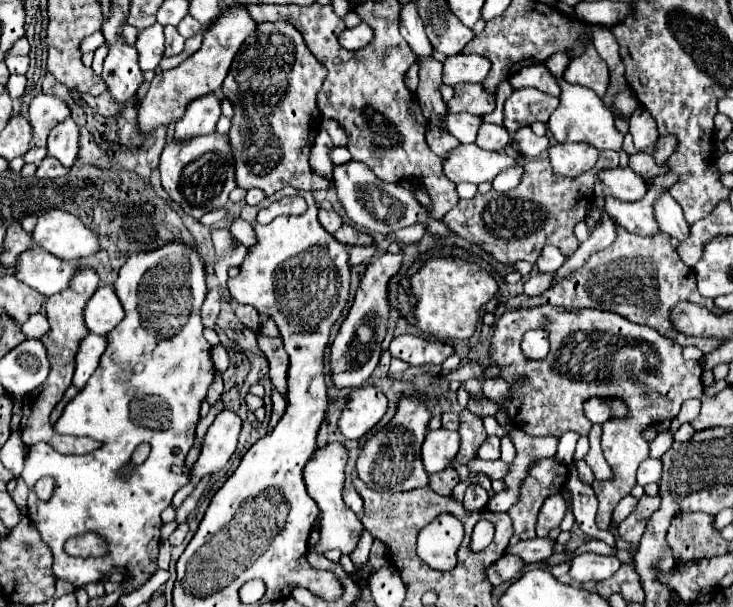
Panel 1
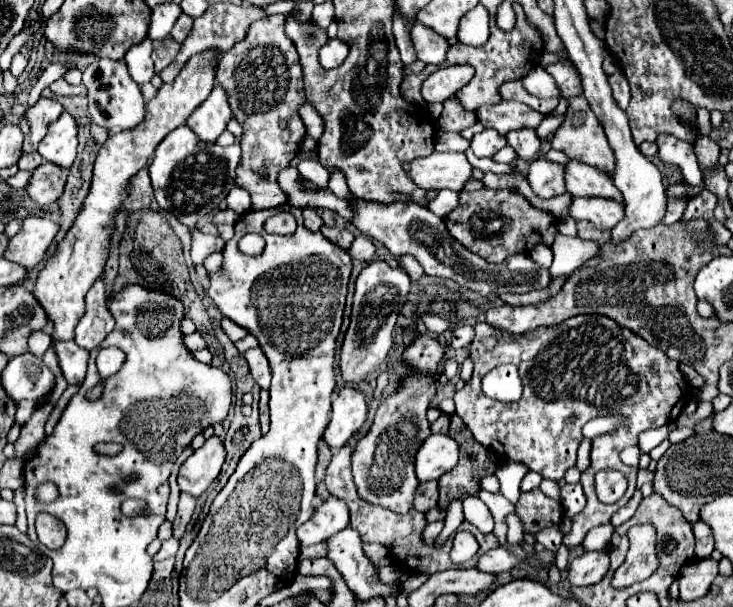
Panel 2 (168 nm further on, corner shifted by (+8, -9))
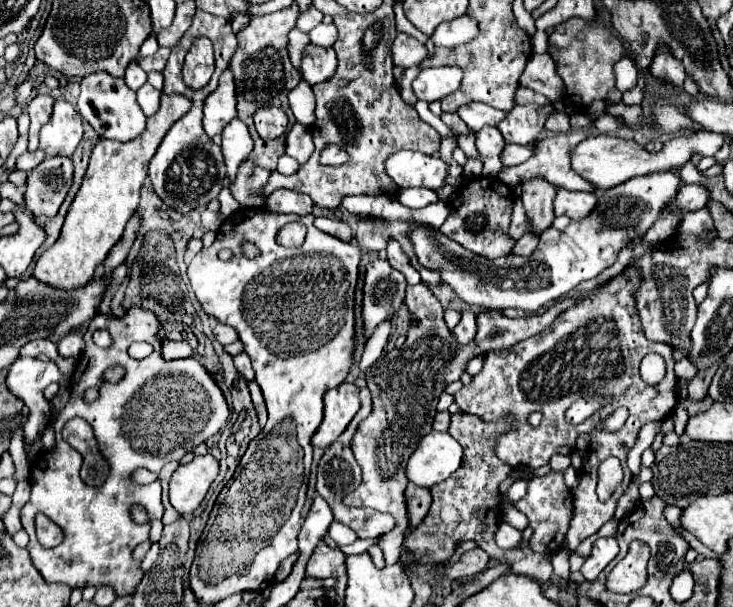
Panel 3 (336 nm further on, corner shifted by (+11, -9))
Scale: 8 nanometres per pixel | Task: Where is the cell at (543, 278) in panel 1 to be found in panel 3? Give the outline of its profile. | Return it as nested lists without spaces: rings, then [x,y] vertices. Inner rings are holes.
[[[681,185],[675,193],[675,197],[671,197],[665,205],[665,209],[661,211],[661,217],[669,217],[669,215],[685,215],[689,211],[697,211],[703,209],[709,201],[709,193],[703,185]]]

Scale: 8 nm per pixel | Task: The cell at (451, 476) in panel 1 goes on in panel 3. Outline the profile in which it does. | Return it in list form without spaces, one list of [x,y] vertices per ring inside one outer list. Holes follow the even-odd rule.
[[[413,483],[407,485],[405,491],[407,497],[407,511],[409,511],[409,525],[417,527],[421,519],[427,515],[431,505],[431,491],[427,487],[417,487]]]

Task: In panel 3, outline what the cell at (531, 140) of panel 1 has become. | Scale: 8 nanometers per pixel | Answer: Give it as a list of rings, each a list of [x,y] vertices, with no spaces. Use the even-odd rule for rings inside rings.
[[[521,105],[513,107],[507,117],[499,123],[499,131],[505,139],[505,143],[517,143],[517,145],[533,145],[533,141],[539,137],[545,117],[549,115],[551,107],[537,107],[537,105]]]

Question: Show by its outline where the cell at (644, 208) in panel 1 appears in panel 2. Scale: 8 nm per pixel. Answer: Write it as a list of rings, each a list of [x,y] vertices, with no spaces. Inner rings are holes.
[[[572,197],[570,217],[588,219],[596,229],[612,229],[624,217],[624,207],[618,201],[602,197]]]

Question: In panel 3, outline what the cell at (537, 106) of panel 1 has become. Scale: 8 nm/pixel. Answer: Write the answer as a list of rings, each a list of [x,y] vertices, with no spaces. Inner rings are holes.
[[[467,103],[459,111],[459,117],[467,123],[471,131],[479,131],[485,125],[499,125],[505,119],[505,111],[499,111],[495,107],[489,107],[485,103]]]

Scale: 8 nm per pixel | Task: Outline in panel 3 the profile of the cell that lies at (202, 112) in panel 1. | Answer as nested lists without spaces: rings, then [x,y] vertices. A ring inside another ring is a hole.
[[[229,69],[221,75],[217,89],[207,95],[203,113],[205,113],[203,129],[209,137],[215,137],[217,133],[221,133],[223,127],[231,119],[237,117],[237,111],[235,111],[235,85],[233,85],[233,75],[231,75]]]

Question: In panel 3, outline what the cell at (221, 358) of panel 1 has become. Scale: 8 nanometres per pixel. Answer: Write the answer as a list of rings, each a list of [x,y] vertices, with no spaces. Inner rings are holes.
[[[163,341],[163,357],[165,359],[191,357],[191,347],[187,347],[185,341]]]

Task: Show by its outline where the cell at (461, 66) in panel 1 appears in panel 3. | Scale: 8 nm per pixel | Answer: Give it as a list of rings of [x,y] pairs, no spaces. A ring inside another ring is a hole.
[[[429,67],[417,75],[417,79],[413,81],[413,89],[417,99],[431,103],[457,91],[461,79],[463,71],[459,71],[457,67]]]

